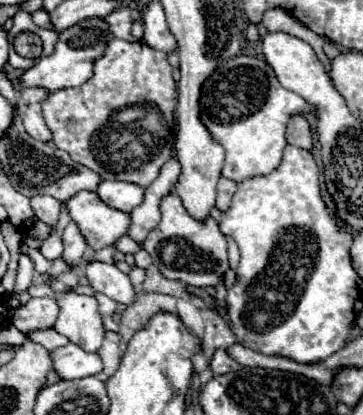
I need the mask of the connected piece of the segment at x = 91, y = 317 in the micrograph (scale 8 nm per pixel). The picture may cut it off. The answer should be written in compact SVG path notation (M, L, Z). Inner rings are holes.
M62 291L54 295L60 313L54 329L66 335L72 343L88 351L98 351L104 339L102 319L98 315L98 303L94 297L80 295L76 291Z

